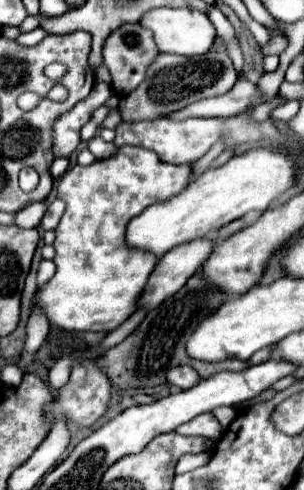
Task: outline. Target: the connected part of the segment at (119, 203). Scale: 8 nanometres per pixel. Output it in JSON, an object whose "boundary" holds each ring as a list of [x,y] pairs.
{"boundary":[[[119,147],[115,155],[107,159],[97,159],[87,167],[73,165],[57,181],[57,197],[65,201],[67,209],[55,229],[55,265],[57,273],[53,279],[35,293],[33,307],[45,309],[49,323],[65,331],[113,331],[125,323],[137,309],[137,301],[147,285],[149,275],[157,265],[157,255],[129,247],[125,243],[127,223],[143,213],[153,203],[163,203],[173,195],[179,195],[193,181],[191,165],[171,165],[157,157],[157,153],[143,147]]]}

